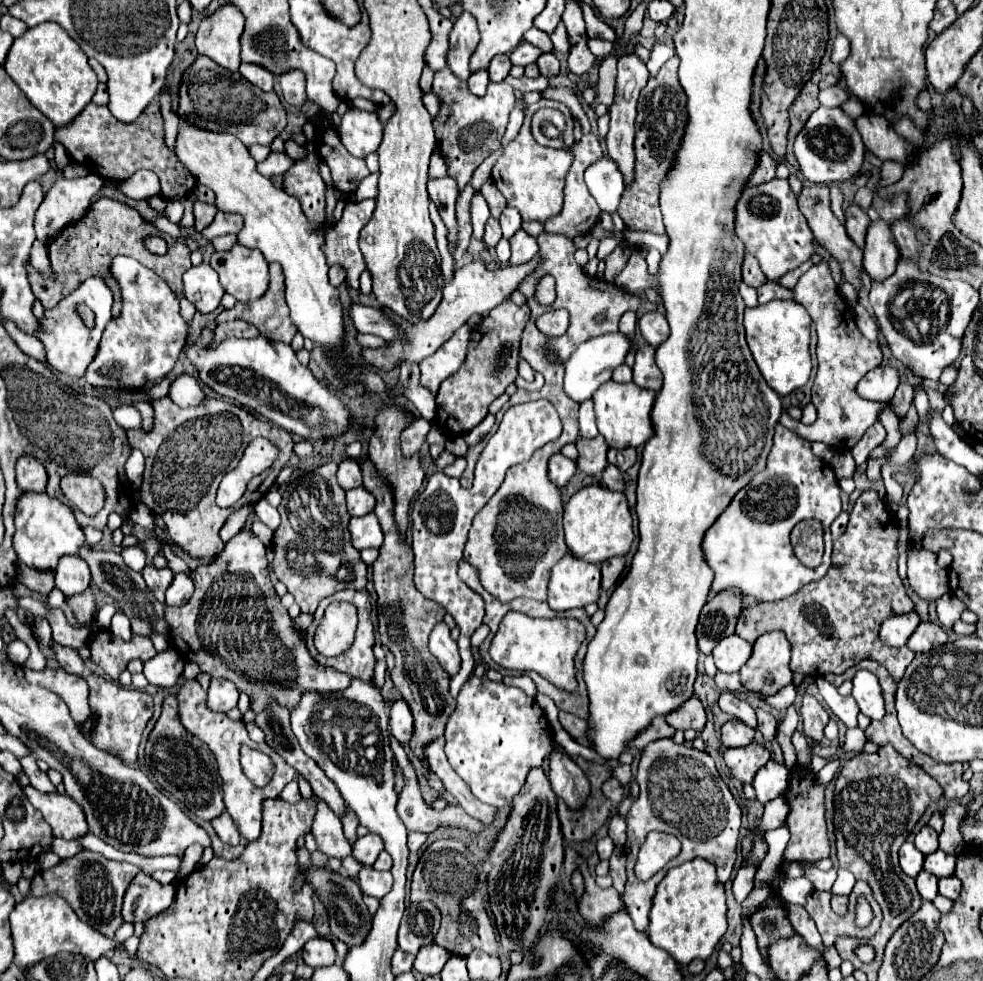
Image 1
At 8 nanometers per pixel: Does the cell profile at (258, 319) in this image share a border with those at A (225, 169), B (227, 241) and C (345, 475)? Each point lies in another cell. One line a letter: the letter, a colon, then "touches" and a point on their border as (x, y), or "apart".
A: touches (284, 294)
B: apart
C: apart

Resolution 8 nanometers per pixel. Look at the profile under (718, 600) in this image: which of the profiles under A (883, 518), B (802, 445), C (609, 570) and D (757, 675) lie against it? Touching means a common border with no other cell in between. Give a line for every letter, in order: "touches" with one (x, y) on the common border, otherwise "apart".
A: touches (738, 620)
B: touches (729, 588)
C: apart
D: apart

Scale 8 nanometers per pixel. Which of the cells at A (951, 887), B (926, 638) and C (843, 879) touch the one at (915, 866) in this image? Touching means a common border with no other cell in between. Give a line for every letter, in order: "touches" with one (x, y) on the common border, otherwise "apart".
A: apart
B: apart
C: apart

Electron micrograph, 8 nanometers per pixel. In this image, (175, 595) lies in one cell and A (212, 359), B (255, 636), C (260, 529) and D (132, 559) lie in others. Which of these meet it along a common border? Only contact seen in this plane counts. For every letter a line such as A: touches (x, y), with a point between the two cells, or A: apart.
A: apart
B: touches (190, 596)
C: apart
D: apart

